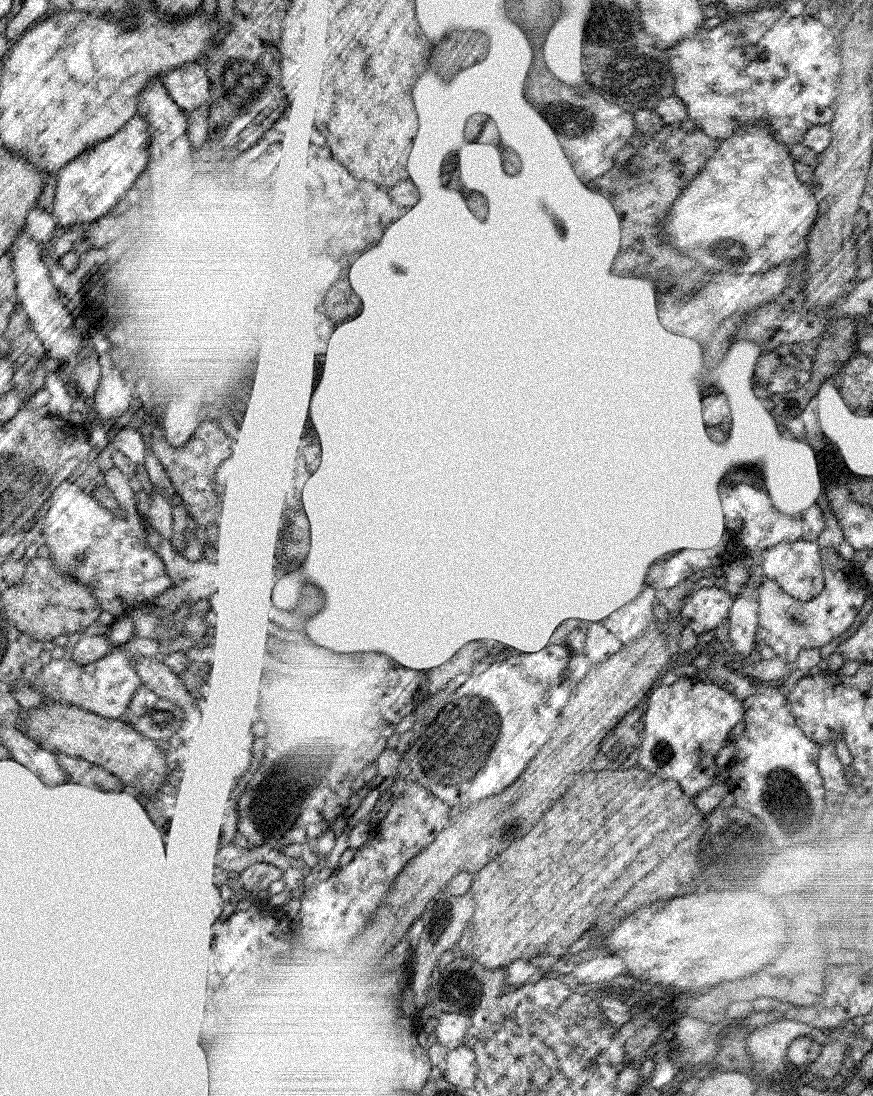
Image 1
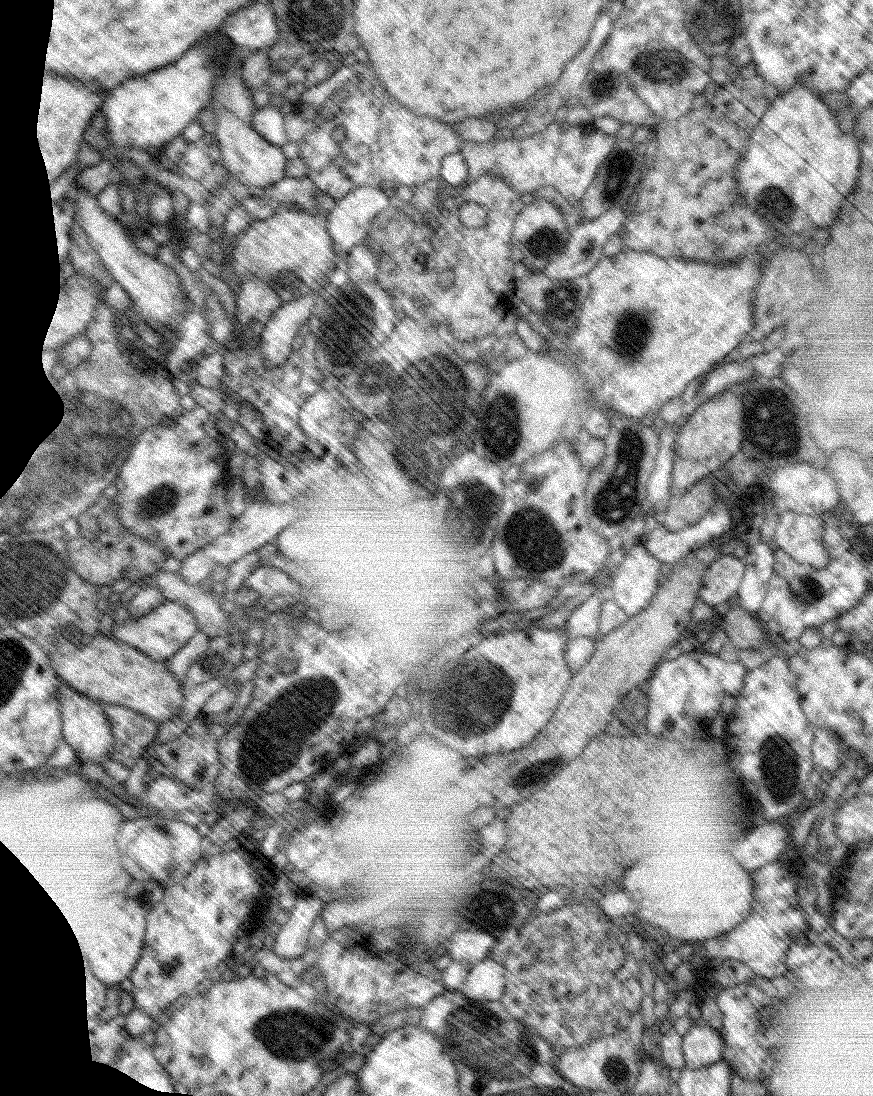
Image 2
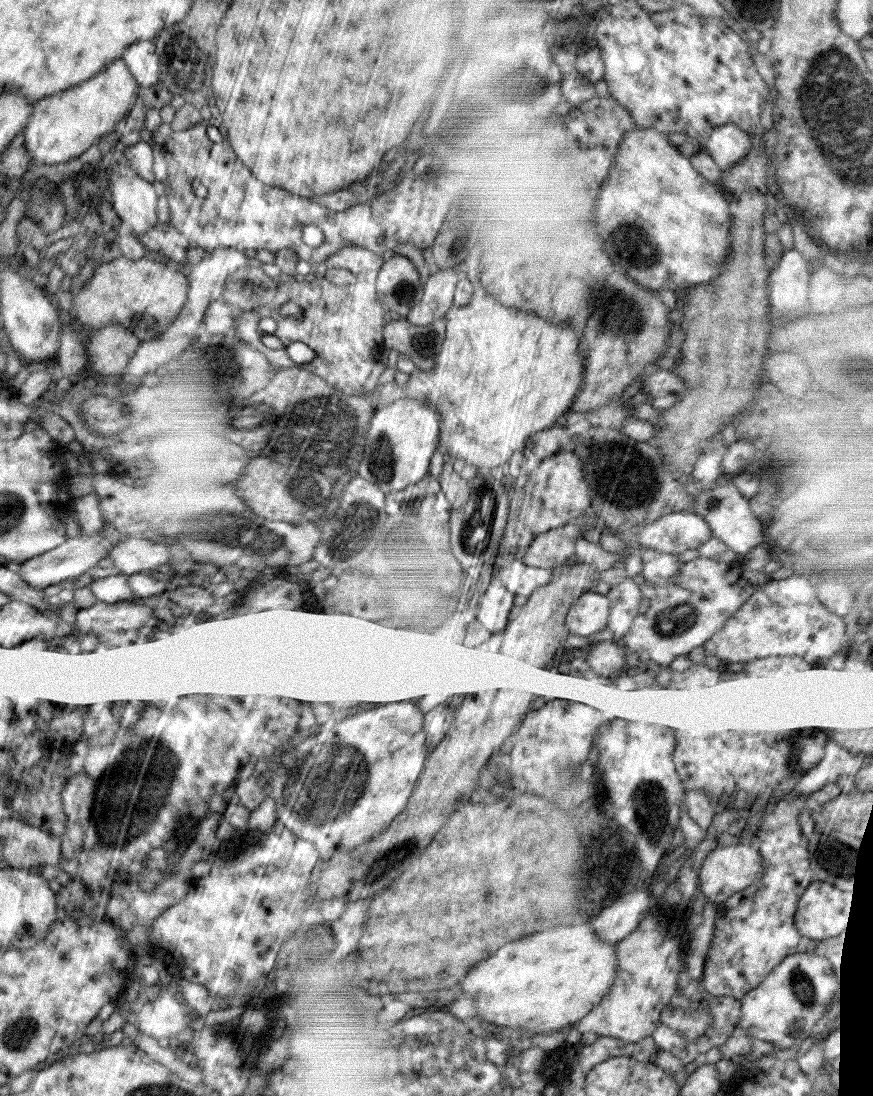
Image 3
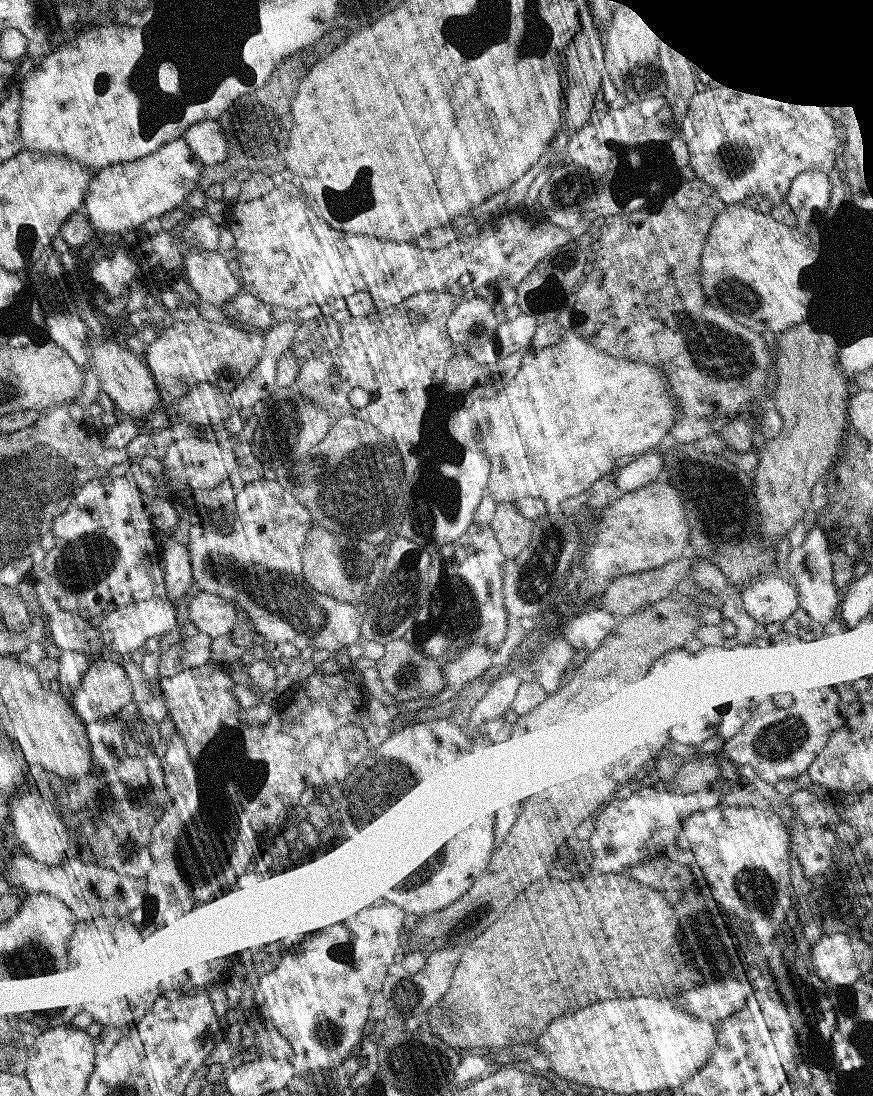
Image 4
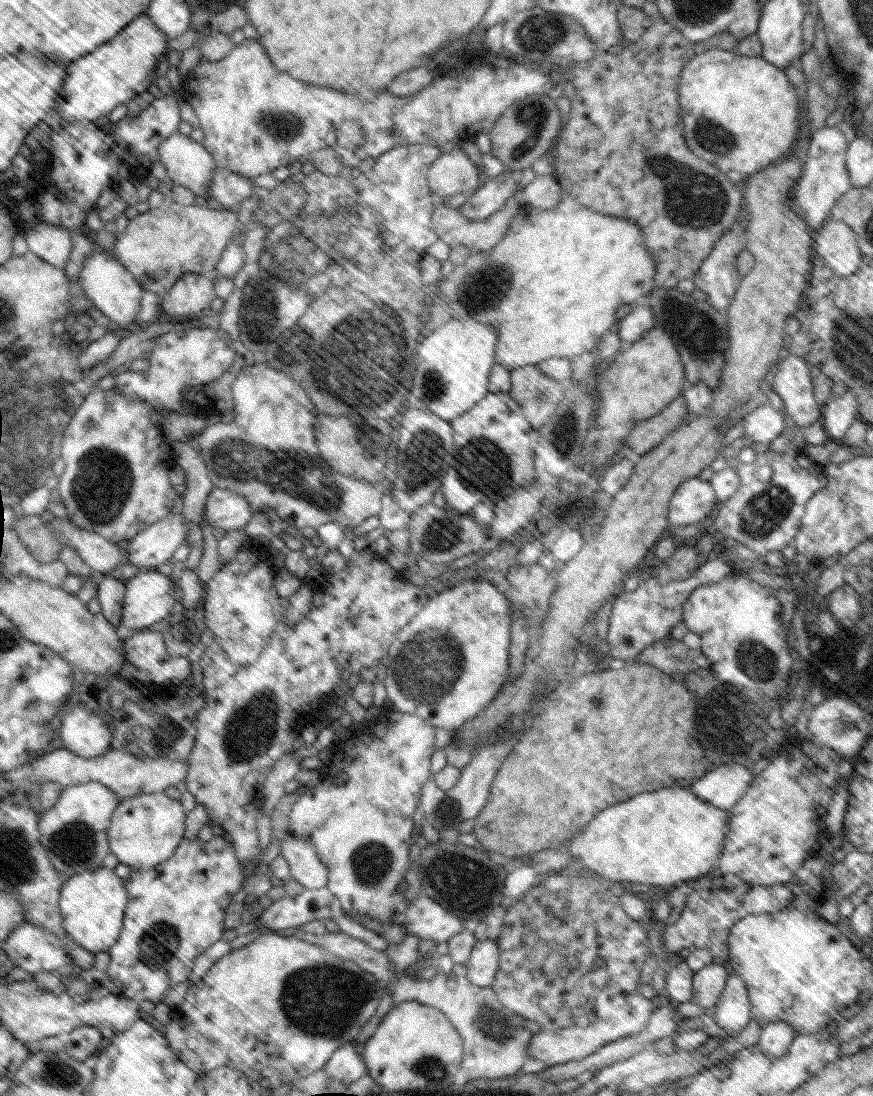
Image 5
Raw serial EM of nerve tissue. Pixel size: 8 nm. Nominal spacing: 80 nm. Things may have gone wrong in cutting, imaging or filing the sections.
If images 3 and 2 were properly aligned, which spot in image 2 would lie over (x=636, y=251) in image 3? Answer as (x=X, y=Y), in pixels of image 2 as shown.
(x=786, y=208)

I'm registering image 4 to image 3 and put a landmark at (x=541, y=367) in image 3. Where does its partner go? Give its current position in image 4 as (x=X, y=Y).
(x=645, y=396)

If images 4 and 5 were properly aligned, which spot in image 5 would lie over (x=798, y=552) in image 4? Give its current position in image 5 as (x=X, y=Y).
(x=778, y=373)

